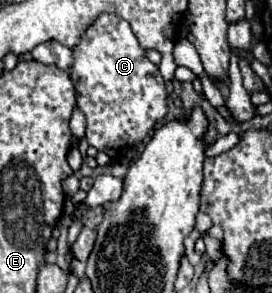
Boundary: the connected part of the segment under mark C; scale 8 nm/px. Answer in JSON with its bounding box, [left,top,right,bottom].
[71,16,167,158]

